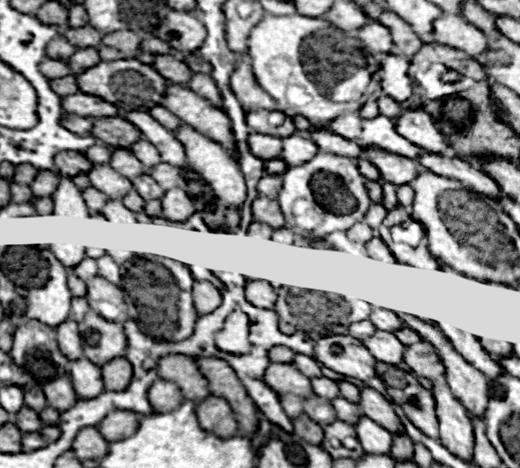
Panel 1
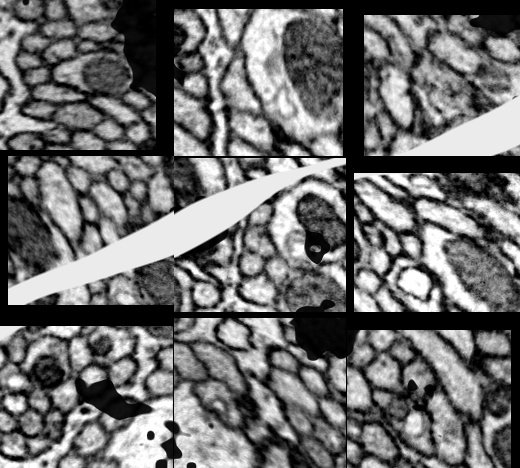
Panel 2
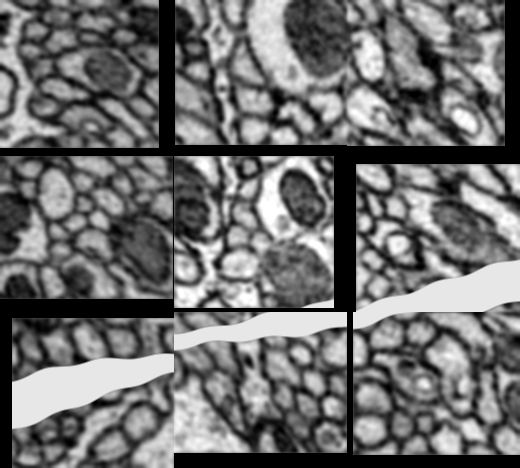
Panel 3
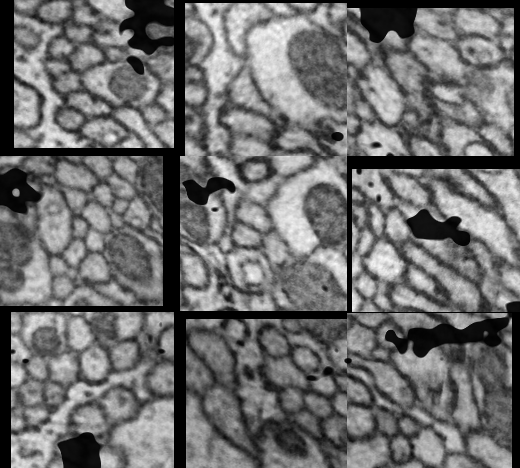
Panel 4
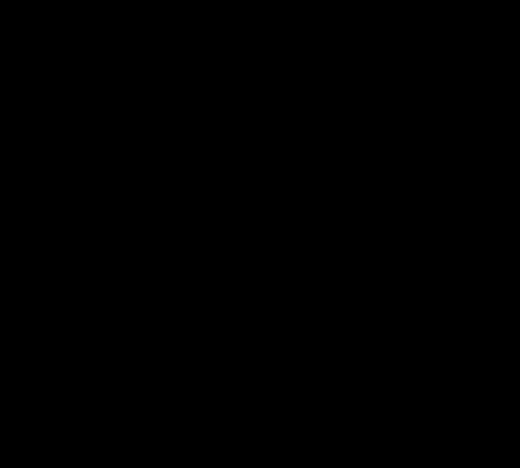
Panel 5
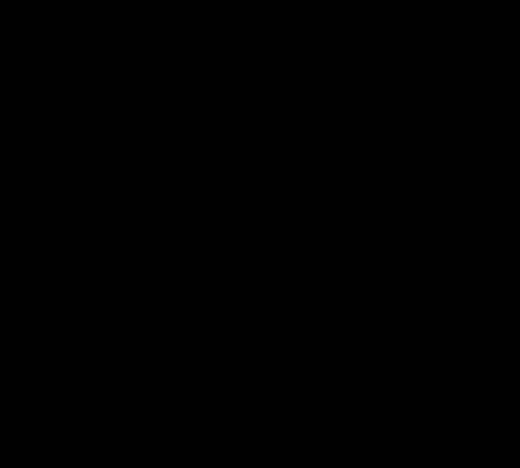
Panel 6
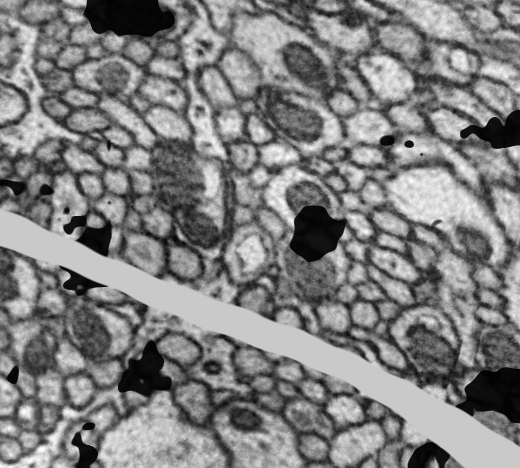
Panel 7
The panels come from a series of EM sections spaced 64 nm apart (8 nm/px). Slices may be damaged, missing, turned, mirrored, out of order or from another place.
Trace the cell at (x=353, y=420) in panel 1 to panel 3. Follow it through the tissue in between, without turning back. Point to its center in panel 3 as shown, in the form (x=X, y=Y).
(x=331, y=407)

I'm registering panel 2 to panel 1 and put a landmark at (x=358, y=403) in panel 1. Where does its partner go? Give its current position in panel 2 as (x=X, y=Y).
(x=364, y=445)

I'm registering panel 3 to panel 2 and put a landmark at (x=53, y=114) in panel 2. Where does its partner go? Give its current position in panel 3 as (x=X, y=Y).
(x=67, y=116)

